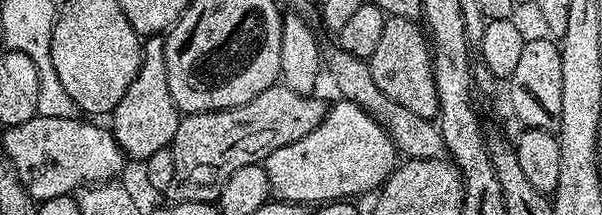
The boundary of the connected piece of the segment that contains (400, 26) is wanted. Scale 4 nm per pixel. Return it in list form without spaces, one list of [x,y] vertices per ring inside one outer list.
[[[387,16],[385,30],[381,30],[377,50],[373,50],[369,63],[373,82],[377,82],[377,90],[381,90],[381,94],[388,96],[397,106],[413,110],[413,114],[421,118],[435,120],[438,117],[439,99],[437,82],[433,78],[429,40],[416,21],[408,16]]]

